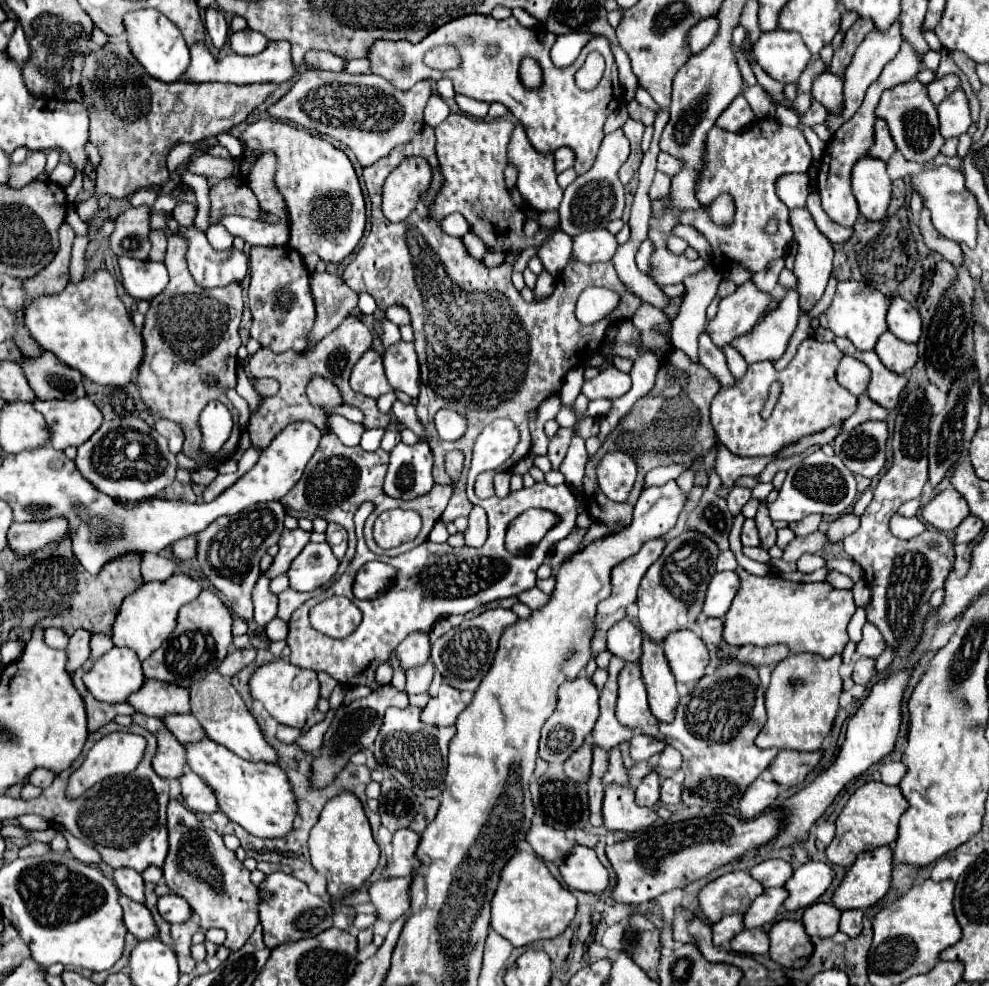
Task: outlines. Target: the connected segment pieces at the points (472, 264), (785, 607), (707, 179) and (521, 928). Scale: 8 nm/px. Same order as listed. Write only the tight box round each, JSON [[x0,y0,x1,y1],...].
[[342,126,640,524],[724,568,856,658],[678,118,812,274],[492,852,576,946]]

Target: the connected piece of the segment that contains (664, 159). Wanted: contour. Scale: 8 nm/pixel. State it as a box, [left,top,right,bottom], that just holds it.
[656,152,682,176]

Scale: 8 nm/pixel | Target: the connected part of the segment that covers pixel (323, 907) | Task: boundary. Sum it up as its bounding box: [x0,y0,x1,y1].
[258,872,332,948]

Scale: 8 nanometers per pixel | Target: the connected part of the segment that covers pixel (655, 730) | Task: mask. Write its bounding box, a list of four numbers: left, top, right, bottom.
[618,660,779,806]

